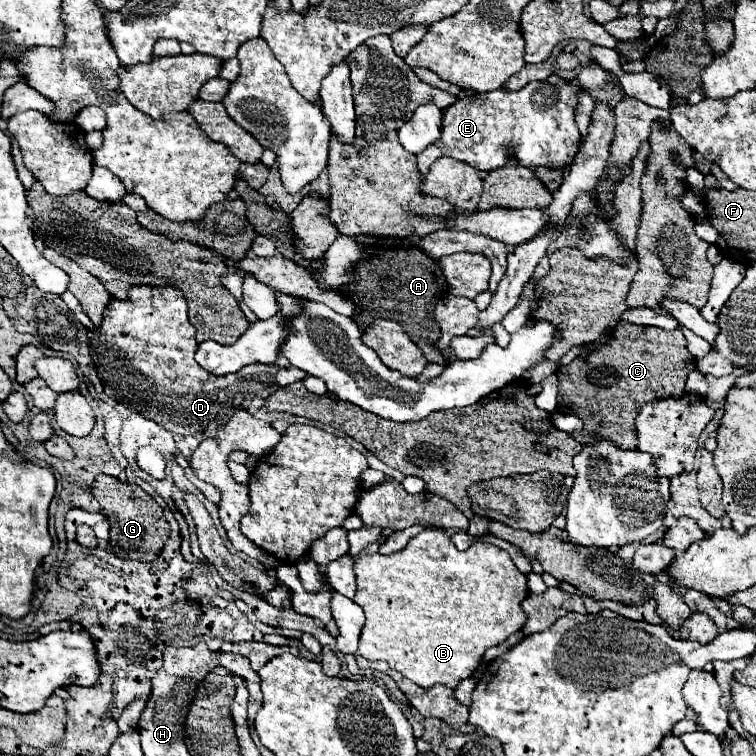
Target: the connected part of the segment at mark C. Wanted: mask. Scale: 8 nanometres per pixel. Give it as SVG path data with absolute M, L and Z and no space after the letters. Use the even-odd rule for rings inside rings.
M620 323L602 349L592 351L586 359L576 357L558 371L558 411L576 413L592 435L602 435L622 449L636 449L634 419L640 407L658 399L682 397L686 377L694 369L696 361L688 355L682 331Z

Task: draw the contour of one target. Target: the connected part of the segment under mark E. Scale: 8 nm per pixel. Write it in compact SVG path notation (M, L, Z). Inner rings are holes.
M592 61L571 81L560 75L550 75L548 79L532 81L518 91L496 89L462 97L446 109L442 137L436 141L436 147L442 155L464 161L478 171L502 167L512 153L524 167L570 165L580 147L580 131L574 123L574 87L576 93L580 93L584 85L608 83L614 83L614 75Z

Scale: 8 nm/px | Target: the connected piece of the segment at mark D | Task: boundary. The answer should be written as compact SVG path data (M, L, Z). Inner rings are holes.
M132 287L128 295L130 295L130 301L116 299L106 307L102 325L96 327L94 335L90 335L90 347L92 347L90 351L96 363L98 377L102 379L104 393L108 397L152 419L154 423L162 425L164 429L176 435L188 437L200 431L216 429L216 427L220 429L238 409L250 407L250 403L258 397L258 393L260 393L260 399L266 399L268 395L276 393L280 387L286 387L306 377L306 373L294 367L284 355L278 355L276 363L272 365L252 363L248 367L242 367L236 373L228 373L226 379L208 375L208 371L204 371L194 361L194 353L198 347L196 327L188 321L186 301L182 297L182 291L174 287Z

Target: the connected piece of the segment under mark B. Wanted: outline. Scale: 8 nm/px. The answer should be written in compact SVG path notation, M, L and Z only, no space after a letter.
M424 529L398 553L360 555L354 571L358 583L354 601L366 613L358 653L370 661L386 661L424 689L436 683L454 689L458 681L468 679L476 671L488 647L500 645L526 623L526 615L520 609L520 603L528 595L526 575L516 569L506 551L492 543L474 541L466 551L458 551L442 529Z

